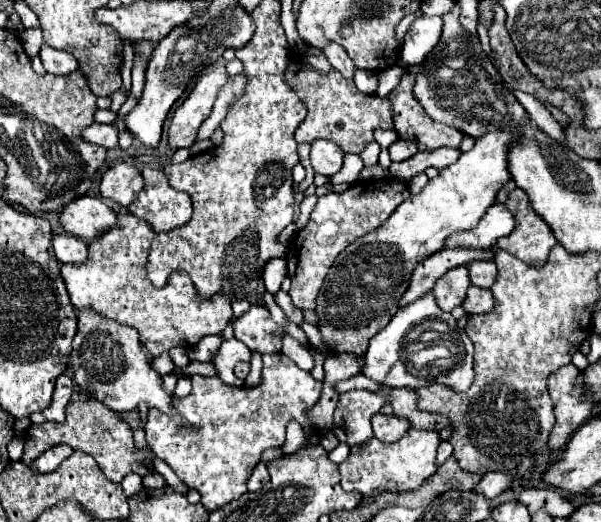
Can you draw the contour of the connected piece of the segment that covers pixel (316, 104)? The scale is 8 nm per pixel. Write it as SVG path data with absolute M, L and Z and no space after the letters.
M289 59L287 71L285 71L285 79L291 85L291 89L299 95L299 99L309 107L309 115L307 119L301 123L301 129L295 131L295 141L297 143L311 143L315 139L333 139L337 145L343 147L343 151L347 153L361 153L367 143L373 141L373 131L375 129L393 129L393 113L391 113L391 103L387 97L379 97L377 93L373 93L371 97L367 93L361 93L353 79L345 79L337 69L331 69L329 73L321 73L317 69L313 69L311 65L297 61L297 59Z

